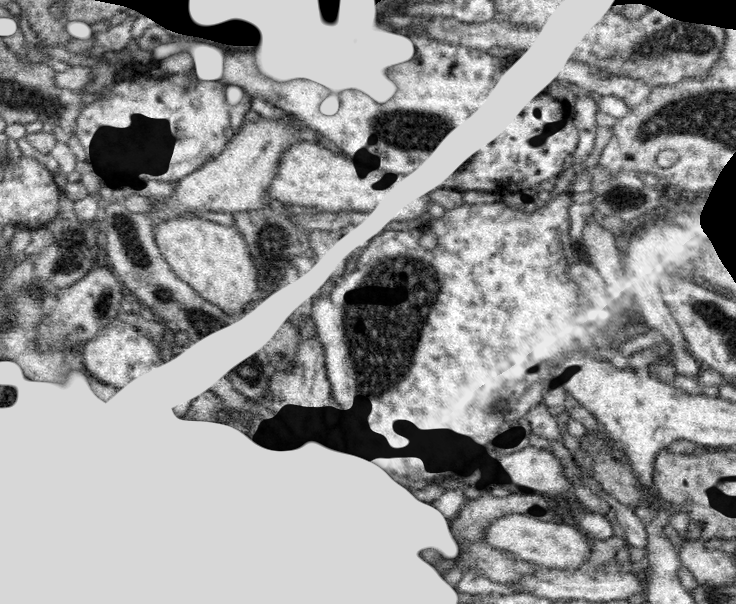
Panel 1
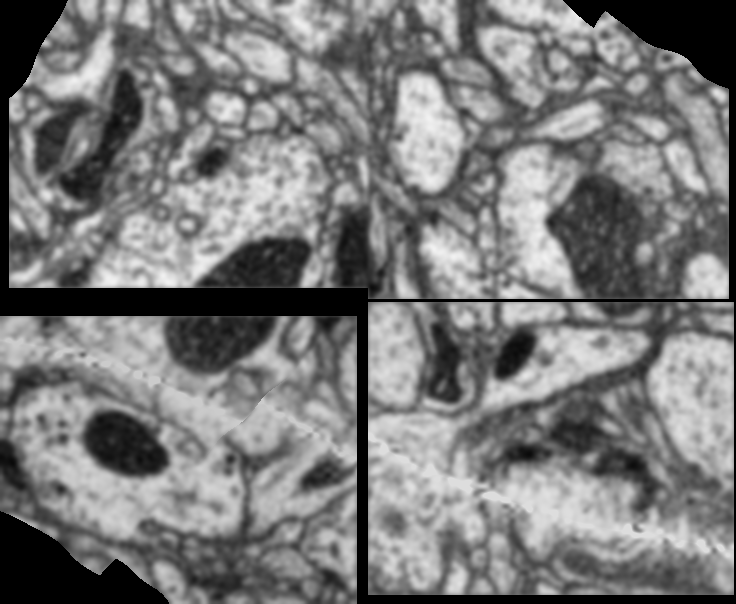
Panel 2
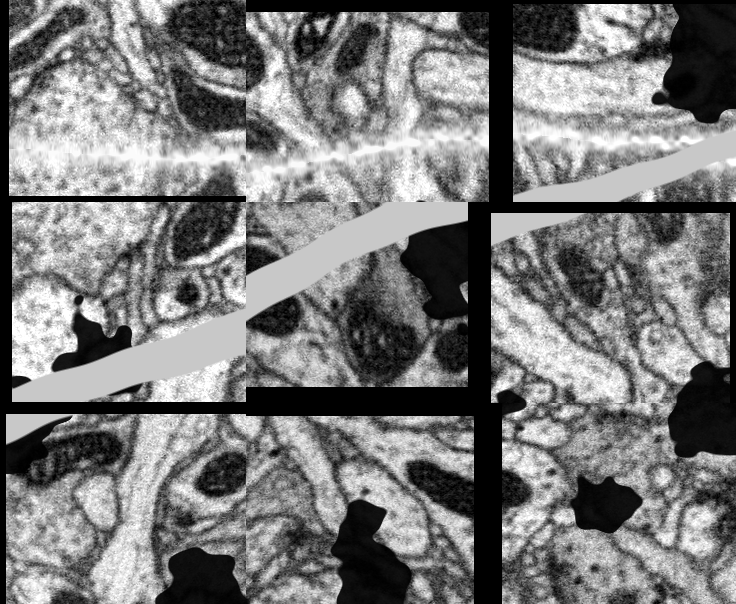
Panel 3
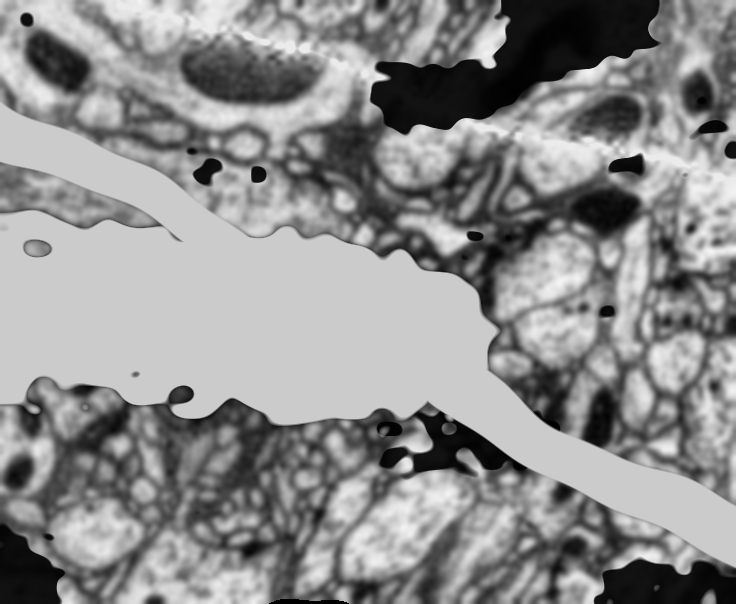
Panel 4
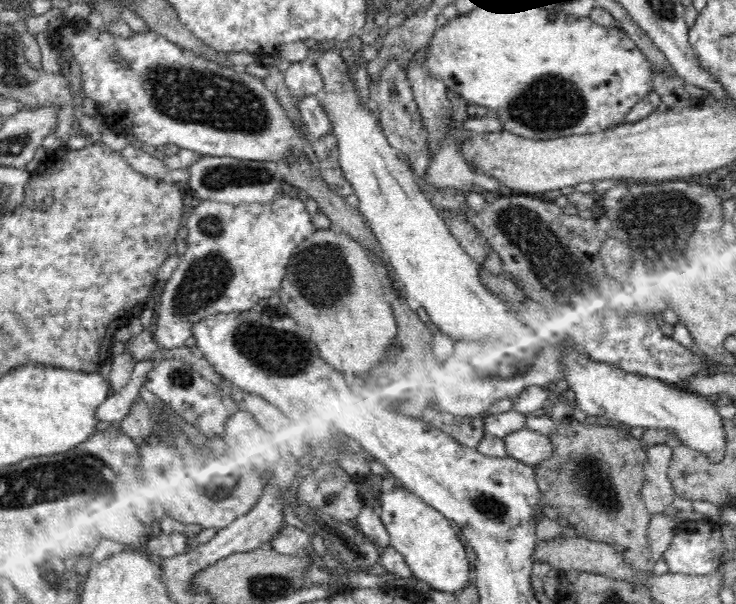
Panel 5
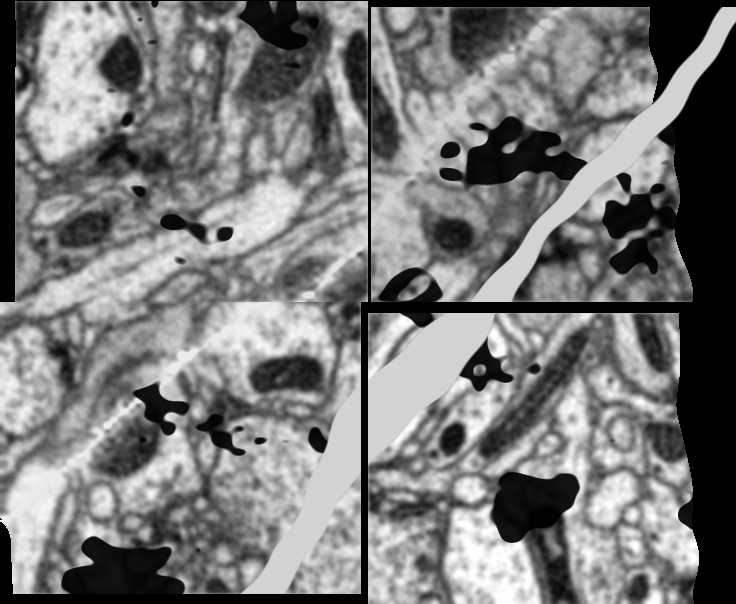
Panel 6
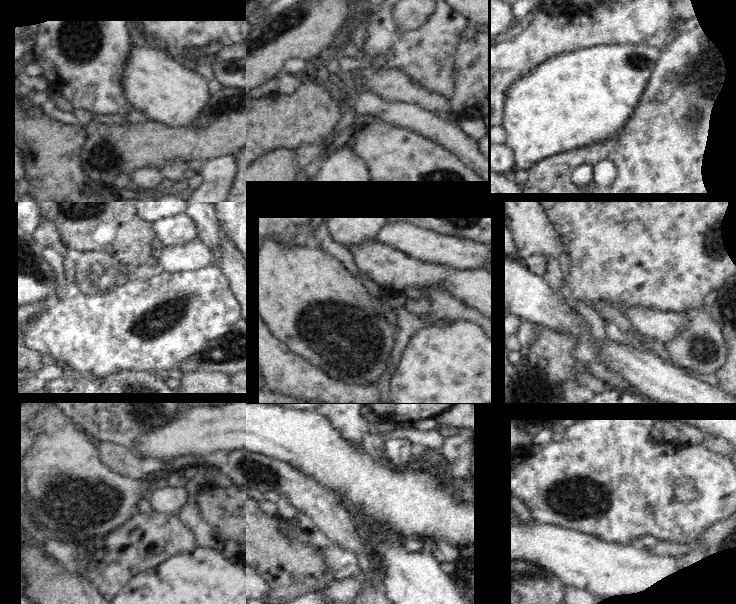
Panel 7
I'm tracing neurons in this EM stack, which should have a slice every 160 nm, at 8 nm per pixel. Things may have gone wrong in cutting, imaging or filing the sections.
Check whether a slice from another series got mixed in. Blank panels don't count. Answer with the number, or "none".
4

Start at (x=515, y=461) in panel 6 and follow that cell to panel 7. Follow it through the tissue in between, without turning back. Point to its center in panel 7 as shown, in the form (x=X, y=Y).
(x=394, y=84)

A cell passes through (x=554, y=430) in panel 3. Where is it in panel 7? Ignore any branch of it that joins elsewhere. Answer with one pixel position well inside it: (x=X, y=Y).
(x=154, y=202)

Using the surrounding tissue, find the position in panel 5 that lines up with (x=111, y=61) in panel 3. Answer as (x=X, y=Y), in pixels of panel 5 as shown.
(x=122, y=135)

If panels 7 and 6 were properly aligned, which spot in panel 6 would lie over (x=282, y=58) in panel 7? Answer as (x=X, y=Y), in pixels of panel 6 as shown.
(x=614, y=285)

